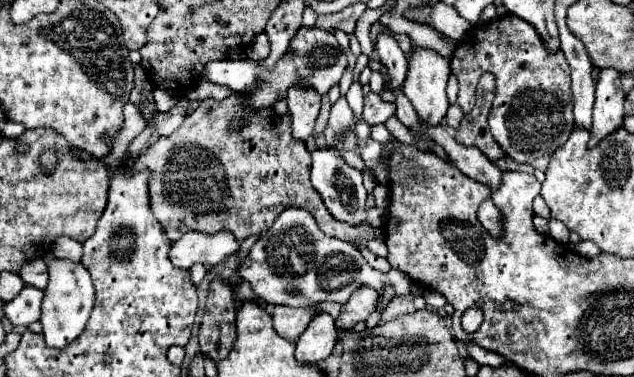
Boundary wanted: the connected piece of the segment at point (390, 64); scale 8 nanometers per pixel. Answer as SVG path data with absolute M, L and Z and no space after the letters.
M381 33L377 37L375 49L377 49L383 65L387 67L387 73L389 73L389 87L387 89L391 89L391 91L401 89L401 85L407 77L407 67L409 67L407 55L399 49L397 41L389 33Z

